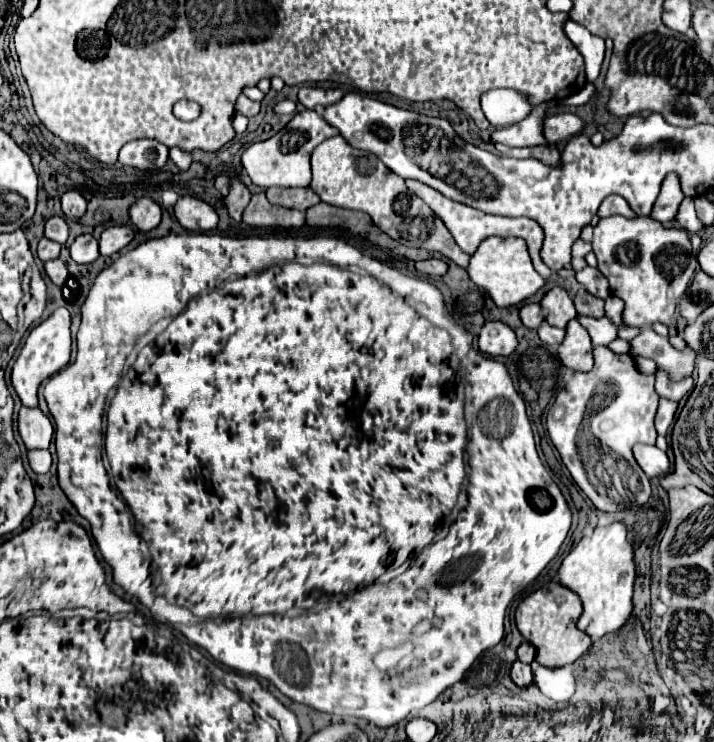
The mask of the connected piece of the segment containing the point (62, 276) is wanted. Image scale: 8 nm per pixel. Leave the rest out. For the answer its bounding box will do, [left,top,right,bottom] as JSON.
[45,260,69,286]

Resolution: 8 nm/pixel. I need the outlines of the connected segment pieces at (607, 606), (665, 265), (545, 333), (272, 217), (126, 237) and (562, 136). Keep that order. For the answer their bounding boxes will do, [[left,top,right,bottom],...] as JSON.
[[557,522,635,640],[593,216,697,326],[537,322,565,356],[243,192,305,228],[99,226,133,256],[543,114,585,142]]

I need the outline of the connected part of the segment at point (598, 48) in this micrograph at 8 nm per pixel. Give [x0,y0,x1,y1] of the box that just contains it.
[564,19,605,83]

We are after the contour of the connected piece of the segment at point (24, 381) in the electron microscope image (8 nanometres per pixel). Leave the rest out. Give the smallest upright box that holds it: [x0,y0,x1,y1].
[11,308,71,406]

